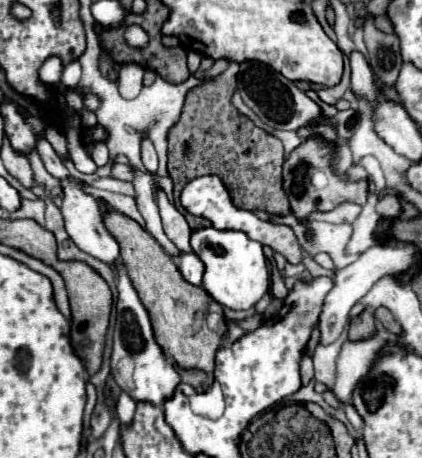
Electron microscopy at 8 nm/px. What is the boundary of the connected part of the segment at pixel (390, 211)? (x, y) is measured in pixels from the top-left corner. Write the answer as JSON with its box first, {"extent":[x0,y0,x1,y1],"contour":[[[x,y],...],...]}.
{"extent":[377,194,401,220],"contour":[[[387,194],[387,196],[383,196],[379,202],[377,202],[377,212],[383,218],[391,218],[391,220],[395,220],[399,214],[401,214],[401,202],[399,202],[399,198],[395,196],[395,194]]]}

